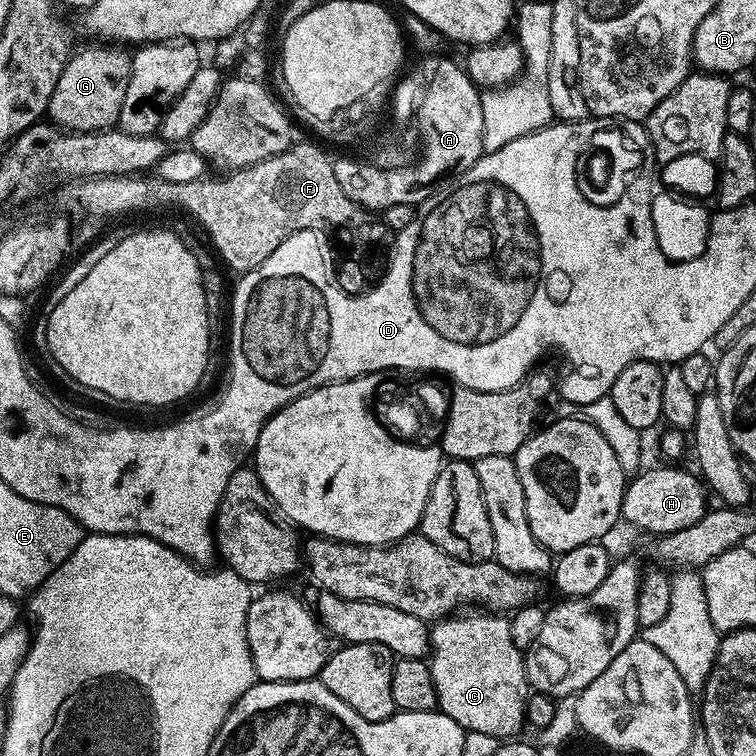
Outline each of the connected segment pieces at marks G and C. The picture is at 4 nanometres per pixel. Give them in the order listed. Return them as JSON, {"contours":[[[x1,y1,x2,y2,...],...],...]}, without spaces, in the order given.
{"contours":[[[112,42,95,46,97,48,84,48,69,55,58,86,54,86,54,94,50,94,47,119,65,132,97,132,119,125,126,86,130,86,132,57]],[[456,614,451,618,441,618,431,625,430,628,430,667,434,678,434,690,436,691,436,702,439,711,445,712,458,726,472,732,478,731,481,734,494,735,499,738,512,738,520,727,525,727,526,713,528,711,528,697,530,695,530,685,528,675,524,669,524,652,516,645,516,636,512,633,512,624,507,615,504,614,480,614,484,616,464,616,468,614]]]}

